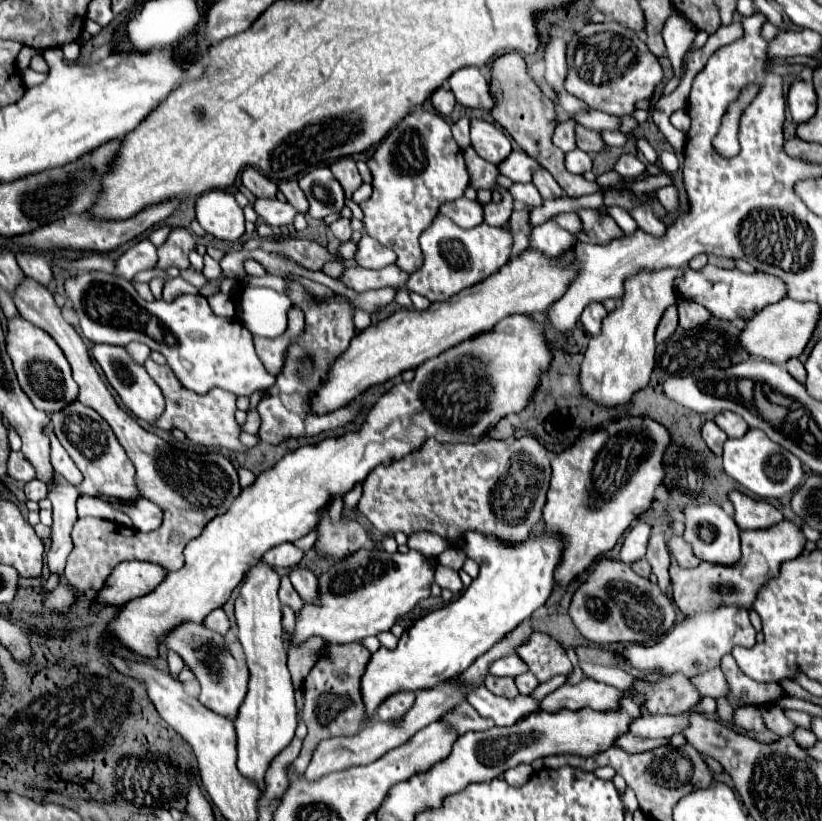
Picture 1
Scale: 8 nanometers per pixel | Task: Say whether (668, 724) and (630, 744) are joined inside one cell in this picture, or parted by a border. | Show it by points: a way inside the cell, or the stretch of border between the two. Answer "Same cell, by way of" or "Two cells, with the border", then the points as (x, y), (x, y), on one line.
Two cells, with the border (626, 734), (632, 735), (633, 737), (638, 737), (639, 739), (653, 740), (658, 738), (664, 738), (667, 740)

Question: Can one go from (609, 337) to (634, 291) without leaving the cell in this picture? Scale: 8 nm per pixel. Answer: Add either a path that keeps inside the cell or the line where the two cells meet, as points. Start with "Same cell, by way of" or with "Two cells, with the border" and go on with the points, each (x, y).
Same cell, by way of (623, 315)

